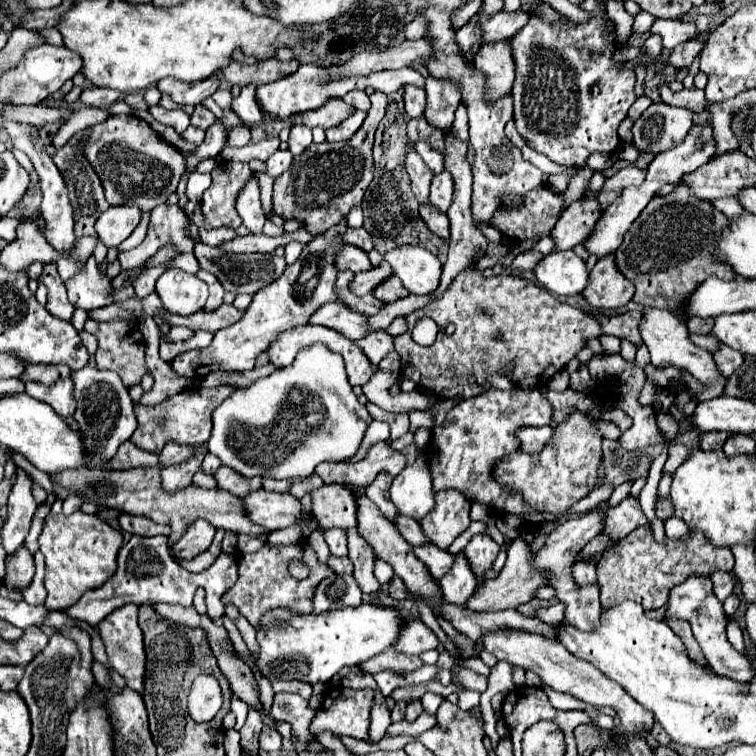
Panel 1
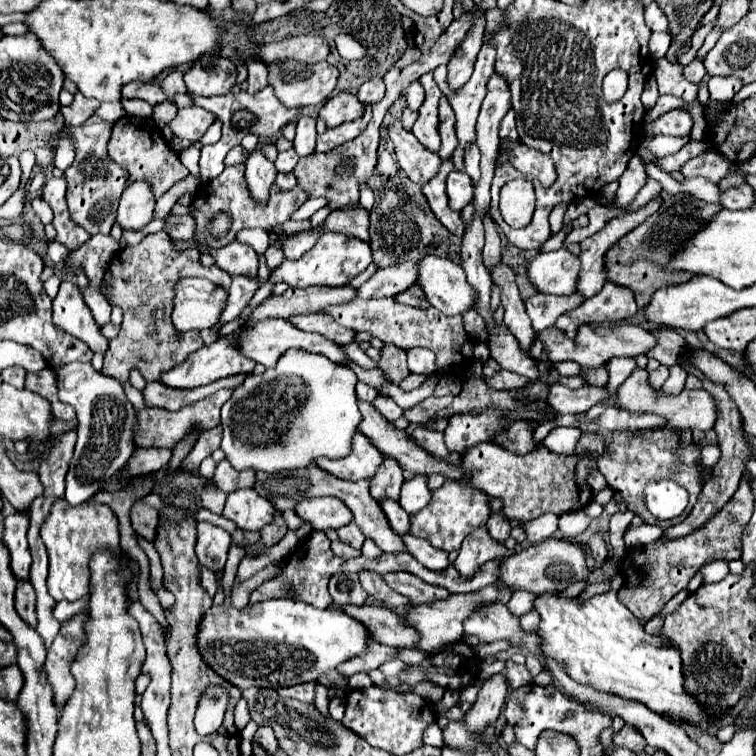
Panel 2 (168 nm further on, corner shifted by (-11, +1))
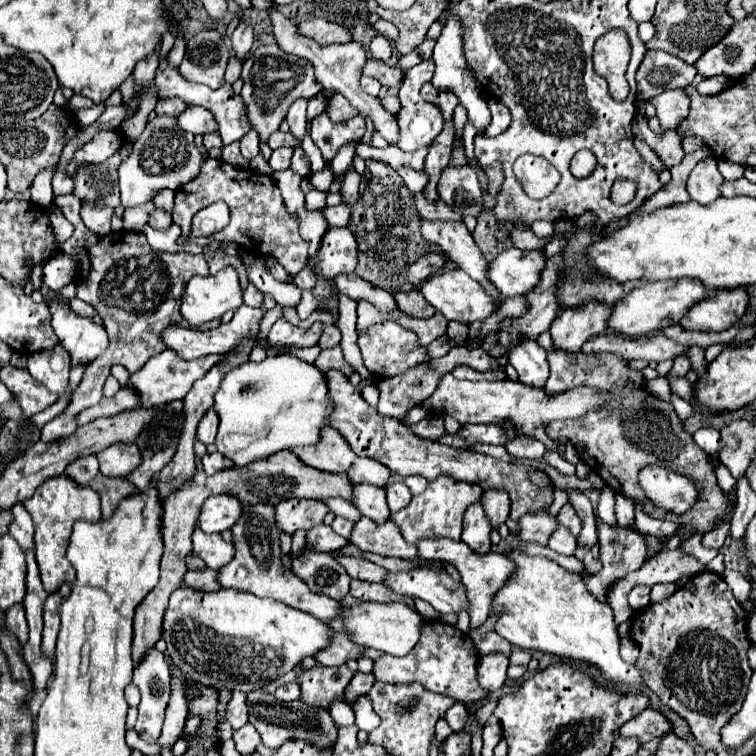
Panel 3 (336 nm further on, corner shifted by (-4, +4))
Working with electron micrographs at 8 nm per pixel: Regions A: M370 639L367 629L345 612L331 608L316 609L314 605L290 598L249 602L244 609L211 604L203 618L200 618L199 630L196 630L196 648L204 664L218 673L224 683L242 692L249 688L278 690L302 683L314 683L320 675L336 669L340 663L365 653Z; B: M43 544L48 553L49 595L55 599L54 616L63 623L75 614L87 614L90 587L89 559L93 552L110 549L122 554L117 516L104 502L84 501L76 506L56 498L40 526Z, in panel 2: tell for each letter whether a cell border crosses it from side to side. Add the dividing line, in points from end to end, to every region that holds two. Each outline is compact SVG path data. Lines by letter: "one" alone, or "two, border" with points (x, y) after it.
A: one
B: two, border (87, 597), (76, 600), (61, 599), (56, 602)

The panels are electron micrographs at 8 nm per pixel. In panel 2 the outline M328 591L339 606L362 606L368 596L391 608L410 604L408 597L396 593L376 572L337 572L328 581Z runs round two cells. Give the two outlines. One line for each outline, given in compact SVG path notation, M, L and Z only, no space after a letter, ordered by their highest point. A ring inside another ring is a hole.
M337 572L328 581L332 602L339 606L362 606L368 595L361 588L358 572Z
M358 572L361 588L367 595L376 599L377 602L387 604L389 607L403 607L410 604L409 598L391 589L383 580L382 574L376 572Z

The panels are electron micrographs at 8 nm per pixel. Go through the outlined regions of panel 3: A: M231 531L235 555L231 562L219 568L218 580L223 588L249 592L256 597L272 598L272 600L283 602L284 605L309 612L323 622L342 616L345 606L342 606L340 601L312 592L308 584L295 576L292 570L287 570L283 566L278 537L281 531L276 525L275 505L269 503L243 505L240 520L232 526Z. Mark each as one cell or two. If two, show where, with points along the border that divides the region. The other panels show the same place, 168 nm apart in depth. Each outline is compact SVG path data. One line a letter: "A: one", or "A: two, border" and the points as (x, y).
A: one

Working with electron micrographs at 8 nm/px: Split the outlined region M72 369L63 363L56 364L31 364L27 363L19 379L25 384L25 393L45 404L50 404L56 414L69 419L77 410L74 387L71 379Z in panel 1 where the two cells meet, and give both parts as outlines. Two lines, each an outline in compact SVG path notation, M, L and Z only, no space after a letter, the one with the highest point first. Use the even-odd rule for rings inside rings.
M27 363L19 379L23 384L36 382L40 385L56 385L61 379L71 379L72 369L63 363L56 364L31 364Z
M61 379L52 386L28 381L25 385L25 393L45 404L50 404L56 414L65 419L73 417L77 410L72 379Z

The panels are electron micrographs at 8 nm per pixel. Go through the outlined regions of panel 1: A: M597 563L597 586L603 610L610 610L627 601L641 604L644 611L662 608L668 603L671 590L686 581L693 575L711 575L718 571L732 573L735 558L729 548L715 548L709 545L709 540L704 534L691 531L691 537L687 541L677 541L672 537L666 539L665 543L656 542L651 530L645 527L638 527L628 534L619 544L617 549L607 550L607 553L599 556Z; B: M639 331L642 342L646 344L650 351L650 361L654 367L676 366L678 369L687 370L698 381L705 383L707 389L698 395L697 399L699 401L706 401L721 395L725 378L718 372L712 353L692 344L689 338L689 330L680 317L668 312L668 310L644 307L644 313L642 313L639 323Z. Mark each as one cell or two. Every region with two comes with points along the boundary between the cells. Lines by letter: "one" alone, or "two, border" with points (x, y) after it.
A: one
B: one

